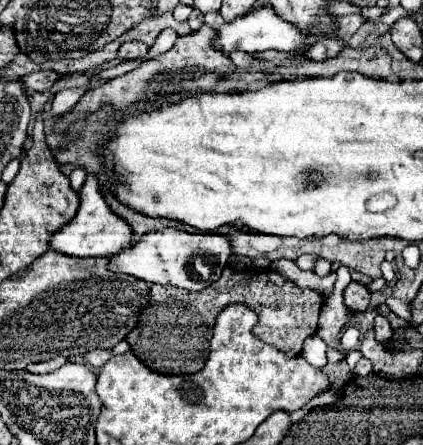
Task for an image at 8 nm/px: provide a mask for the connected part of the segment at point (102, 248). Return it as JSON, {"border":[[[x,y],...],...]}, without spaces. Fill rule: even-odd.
{"border":[[[87,175],[85,185],[79,191],[81,197],[81,207],[73,221],[65,225],[65,229],[59,229],[59,233],[53,235],[51,239],[51,249],[73,255],[73,257],[111,257],[123,249],[129,249],[131,243],[135,243],[135,233],[131,225],[119,217],[103,199],[103,193],[99,191],[99,181],[97,175]]]}

